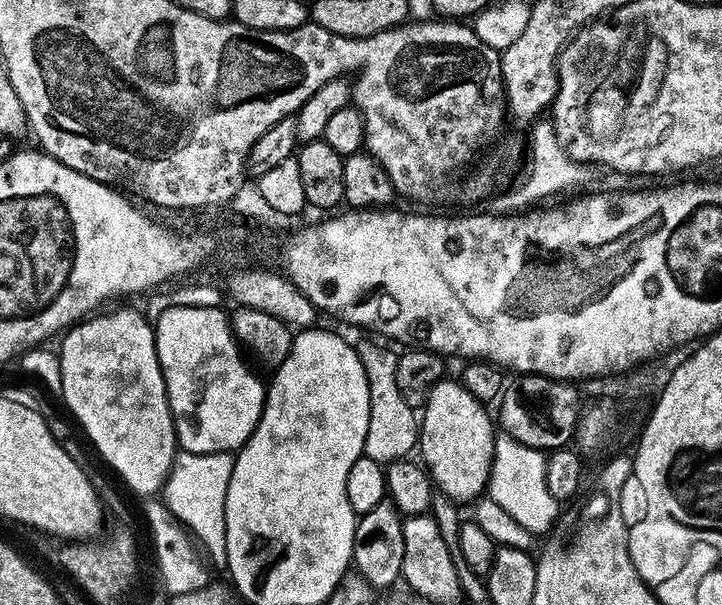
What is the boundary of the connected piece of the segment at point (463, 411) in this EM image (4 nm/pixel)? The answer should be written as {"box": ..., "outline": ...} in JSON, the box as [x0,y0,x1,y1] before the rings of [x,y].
{"box":[418,378,498,502],"outline":[[[456,378],[439,380],[424,402],[422,415],[418,420],[419,459],[428,469],[433,485],[439,491],[441,488],[452,500],[472,502],[485,495],[492,473],[494,446],[498,439],[493,417],[492,420],[488,417],[488,411]]]}

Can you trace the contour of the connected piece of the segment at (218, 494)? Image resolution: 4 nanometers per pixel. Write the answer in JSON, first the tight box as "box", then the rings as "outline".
{"box":[162,451,235,570],"outline":[[[181,451],[177,453],[171,474],[162,489],[162,498],[169,511],[200,544],[202,542],[213,564],[220,570],[225,569],[228,562],[225,500],[234,460],[235,457],[226,452],[194,455],[192,452]]]}

